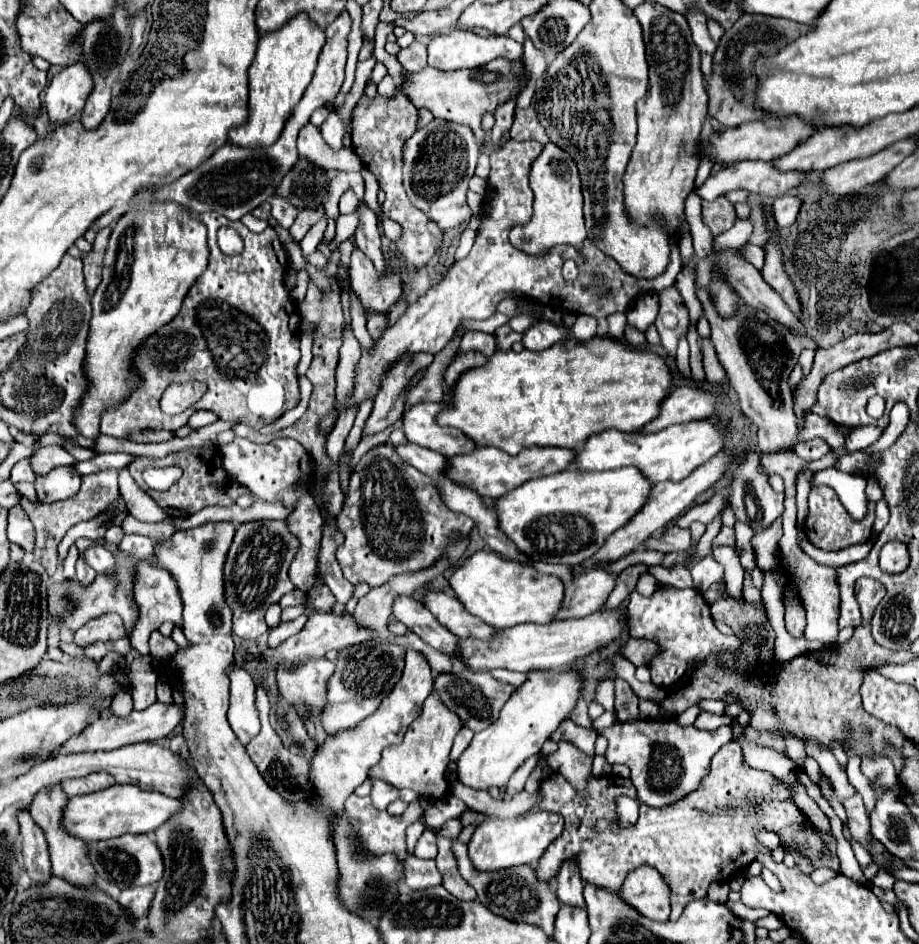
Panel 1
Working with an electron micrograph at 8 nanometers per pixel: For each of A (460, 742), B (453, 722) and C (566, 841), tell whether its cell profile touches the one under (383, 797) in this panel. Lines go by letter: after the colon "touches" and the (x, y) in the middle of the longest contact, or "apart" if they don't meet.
A: apart
B: touches (385, 782)
C: apart

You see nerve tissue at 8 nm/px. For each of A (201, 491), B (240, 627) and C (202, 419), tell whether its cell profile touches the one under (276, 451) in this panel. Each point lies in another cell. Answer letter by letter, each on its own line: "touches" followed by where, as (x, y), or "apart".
A: touches (223, 464)
B: touches (293, 556)
C: apart

